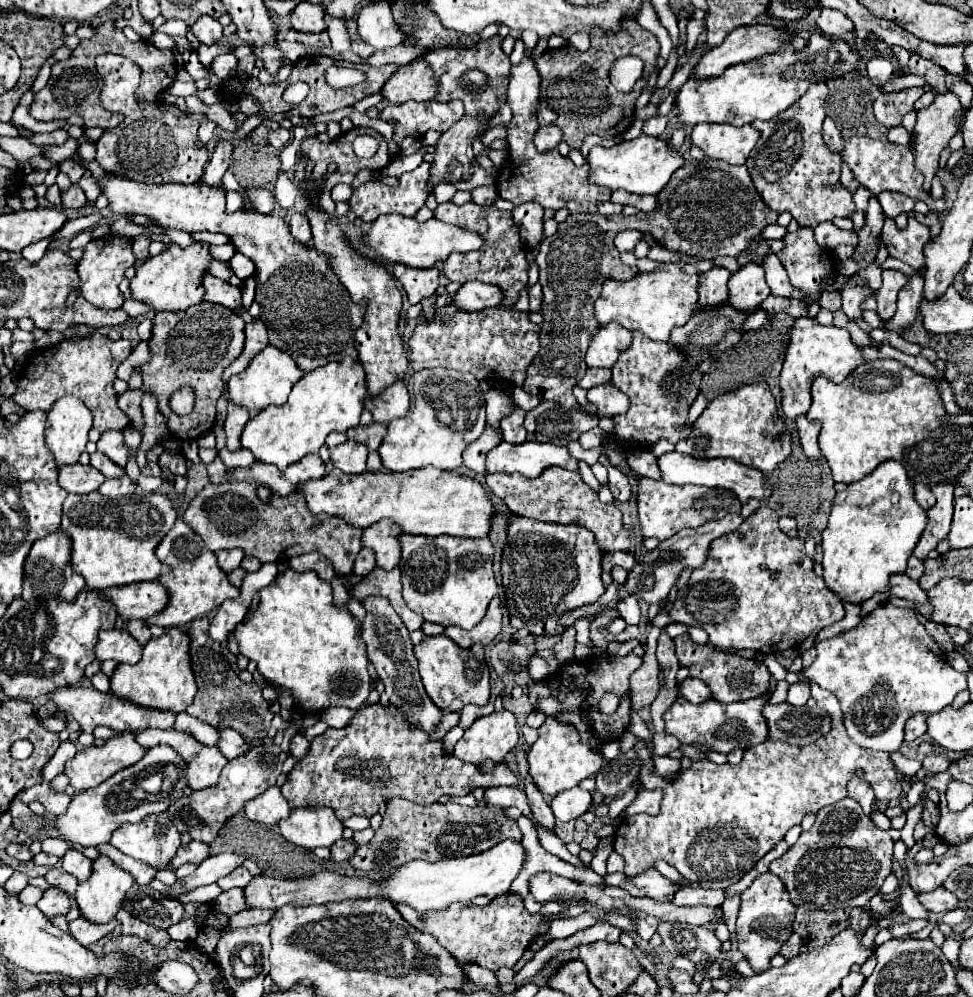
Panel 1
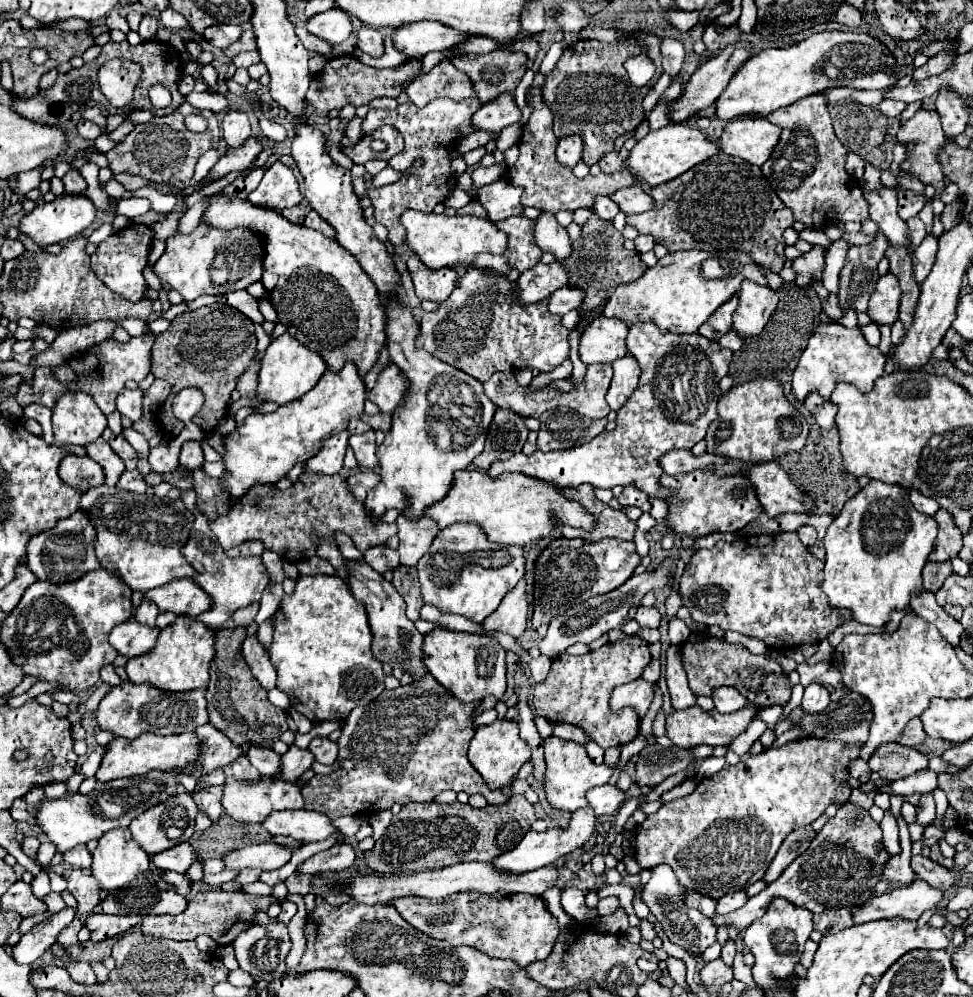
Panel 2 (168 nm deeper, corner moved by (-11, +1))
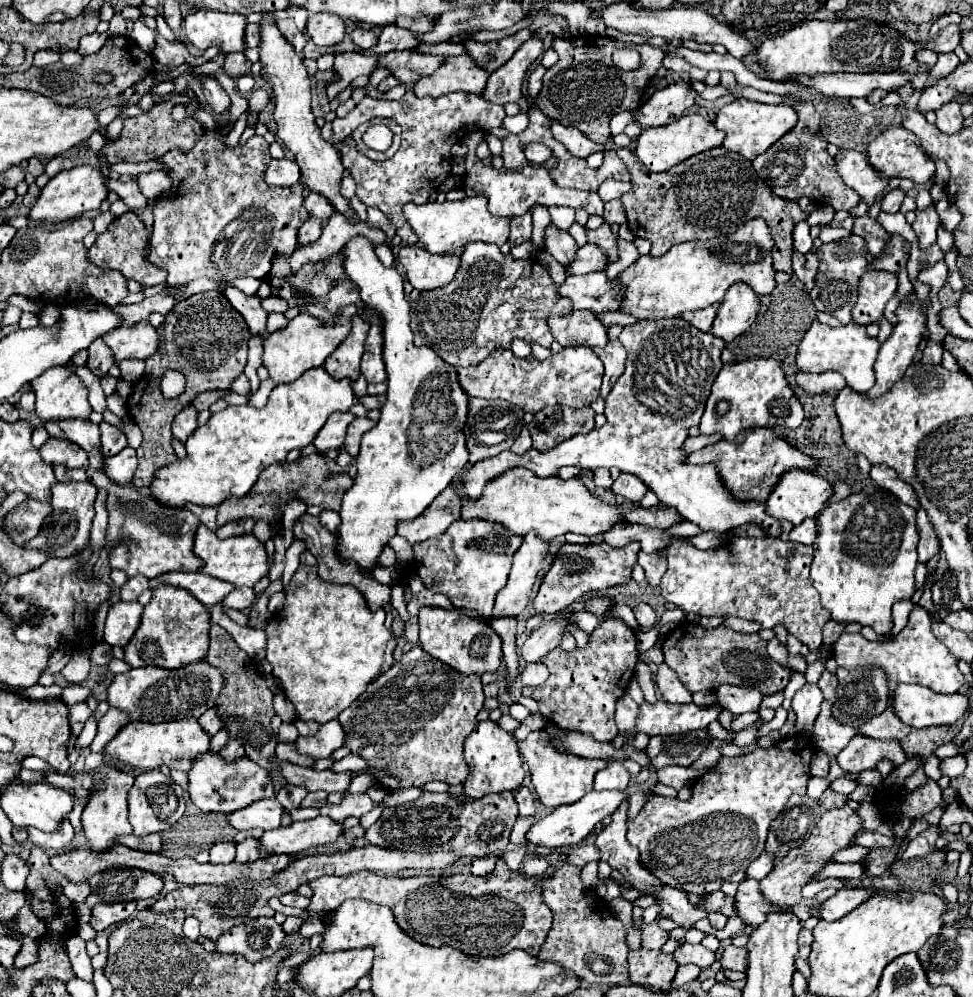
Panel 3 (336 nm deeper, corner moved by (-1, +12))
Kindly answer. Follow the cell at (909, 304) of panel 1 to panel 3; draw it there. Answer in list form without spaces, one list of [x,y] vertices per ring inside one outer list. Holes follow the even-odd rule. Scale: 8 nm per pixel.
[[[929,205],[927,209],[915,211],[915,213],[917,213],[917,217],[913,221],[913,231],[919,237],[921,249],[925,249],[925,247],[935,243],[935,231],[941,225],[941,221],[939,221],[939,215],[935,211],[935,205]]]

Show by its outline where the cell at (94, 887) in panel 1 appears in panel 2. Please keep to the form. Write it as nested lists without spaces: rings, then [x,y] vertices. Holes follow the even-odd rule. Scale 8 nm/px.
[[[129,828],[109,830],[99,838],[99,844],[93,852],[91,874],[99,882],[99,890],[103,894],[123,888],[149,870],[149,856],[131,838]]]

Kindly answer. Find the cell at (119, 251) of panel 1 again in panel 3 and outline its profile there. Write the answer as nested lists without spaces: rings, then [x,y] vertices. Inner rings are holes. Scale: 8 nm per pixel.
[[[127,211],[121,217],[117,217],[109,225],[109,229],[105,233],[101,233],[97,237],[95,245],[87,253],[89,253],[89,259],[95,265],[99,265],[103,269],[117,269],[117,271],[123,273],[125,279],[135,279],[141,285],[159,285],[159,283],[165,283],[167,271],[159,269],[157,265],[151,265],[145,259],[145,245],[147,243],[149,243],[149,231],[145,229],[143,221],[133,211]]]

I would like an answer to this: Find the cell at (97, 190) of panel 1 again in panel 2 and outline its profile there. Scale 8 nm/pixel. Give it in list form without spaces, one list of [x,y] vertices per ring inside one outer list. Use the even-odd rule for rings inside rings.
[[[139,188],[139,190],[133,190],[133,196],[135,198],[147,198],[151,202],[151,208],[155,212],[171,212],[173,206],[177,204],[177,198],[175,196],[169,196],[169,194],[161,194],[153,188]]]

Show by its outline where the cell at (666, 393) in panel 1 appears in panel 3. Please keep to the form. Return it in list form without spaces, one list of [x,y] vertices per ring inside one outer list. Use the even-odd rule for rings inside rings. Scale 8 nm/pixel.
[[[681,317],[639,321],[625,327],[619,341],[627,351],[627,369],[605,399],[607,423],[601,429],[593,429],[587,435],[575,435],[545,453],[535,449],[525,455],[503,451],[487,461],[475,463],[461,477],[463,495],[469,501],[483,497],[487,481],[513,467],[531,469],[537,477],[551,477],[563,465],[577,465],[583,469],[617,467],[625,473],[637,475],[657,493],[663,505],[675,507],[681,517],[699,525],[703,531],[727,533],[749,523],[759,525],[769,537],[779,537],[781,525],[777,519],[767,515],[765,503],[741,503],[735,499],[723,485],[715,465],[685,463],[687,453],[683,453],[683,441],[687,439],[689,427],[699,425],[701,421],[711,385],[723,367],[719,357],[725,343],[711,333],[703,333],[693,325],[687,325]],[[639,401],[653,401],[653,411]]]

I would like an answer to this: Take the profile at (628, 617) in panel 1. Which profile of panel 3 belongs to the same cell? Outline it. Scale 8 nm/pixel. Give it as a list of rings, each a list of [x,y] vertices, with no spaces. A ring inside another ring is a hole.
[[[641,603],[641,605],[635,607],[635,617],[637,617],[637,621],[639,621],[639,625],[643,629],[651,629],[655,625],[655,621],[657,621],[655,609],[649,607],[649,605],[645,605],[645,603]]]

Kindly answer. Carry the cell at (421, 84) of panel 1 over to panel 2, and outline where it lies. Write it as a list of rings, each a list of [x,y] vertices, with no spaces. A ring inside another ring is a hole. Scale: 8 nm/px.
[[[447,58],[441,60],[429,74],[413,80],[407,88],[407,96],[415,106],[425,106],[435,98],[447,96],[455,102],[475,96],[471,80],[465,72],[459,72]]]

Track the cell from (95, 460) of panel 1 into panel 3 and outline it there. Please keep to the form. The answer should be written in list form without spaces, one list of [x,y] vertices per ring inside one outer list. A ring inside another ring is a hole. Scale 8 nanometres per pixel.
[[[67,419],[67,421],[49,421],[45,429],[51,437],[61,437],[77,443],[89,453],[89,467],[99,469],[101,465],[101,443],[99,443],[99,427],[85,419]]]

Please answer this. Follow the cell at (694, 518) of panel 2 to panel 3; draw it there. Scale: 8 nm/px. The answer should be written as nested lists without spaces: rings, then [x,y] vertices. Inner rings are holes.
[[[747,429],[745,433],[739,433],[735,441],[719,441],[709,447],[703,447],[701,451],[695,451],[689,455],[689,463],[693,465],[705,465],[713,463],[719,467],[719,473],[723,477],[723,483],[727,489],[741,501],[767,501],[771,495],[771,489],[779,483],[779,477],[791,469],[815,469],[815,463],[793,445],[787,445],[785,439],[781,439],[773,429]]]

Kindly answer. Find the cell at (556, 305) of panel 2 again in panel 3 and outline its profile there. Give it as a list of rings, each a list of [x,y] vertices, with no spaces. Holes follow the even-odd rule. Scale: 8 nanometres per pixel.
[[[603,271],[569,275],[559,287],[559,293],[573,301],[573,310],[587,309],[593,313],[617,311],[623,301],[623,285],[619,285],[619,277],[607,279]]]

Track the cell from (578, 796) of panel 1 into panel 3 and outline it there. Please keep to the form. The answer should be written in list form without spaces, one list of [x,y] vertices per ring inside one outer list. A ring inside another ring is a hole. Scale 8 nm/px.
[[[611,761],[607,763],[605,769],[601,769],[595,775],[595,789],[597,791],[607,791],[607,789],[627,789],[631,781],[629,771],[621,761]]]

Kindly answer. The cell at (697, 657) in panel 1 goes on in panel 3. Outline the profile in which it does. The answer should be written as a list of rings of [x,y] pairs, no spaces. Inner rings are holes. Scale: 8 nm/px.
[[[681,623],[677,625],[663,643],[665,663],[679,675],[681,683],[689,693],[697,691],[715,691],[719,685],[739,685],[759,689],[763,695],[773,695],[779,691],[763,691],[763,689],[785,689],[791,677],[791,669],[779,665],[767,655],[767,641],[763,641],[757,633],[737,633],[729,627],[703,629],[701,625]]]

